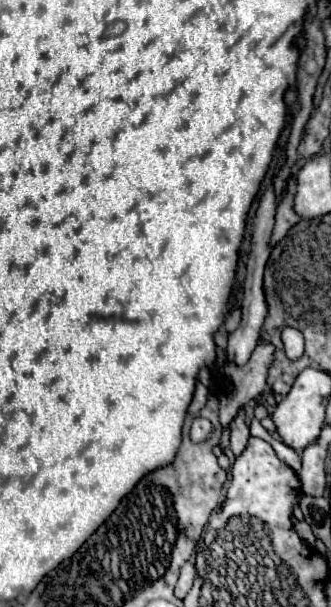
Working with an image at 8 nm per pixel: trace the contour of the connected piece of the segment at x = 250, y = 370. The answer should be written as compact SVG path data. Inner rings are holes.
M259 340L257 348L253 350L253 356L243 368L233 368L231 364L225 364L225 376L233 380L235 390L231 396L227 396L227 406L221 408L219 412L223 426L229 426L235 412L243 404L259 398L259 394L265 390L267 368L271 366L273 354L275 354L275 346L267 344L267 340Z

